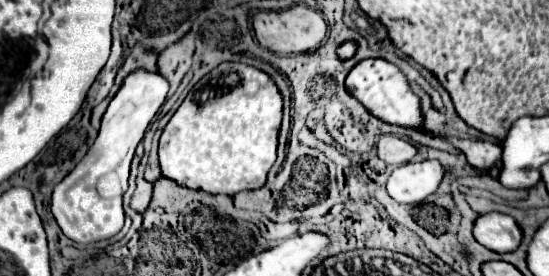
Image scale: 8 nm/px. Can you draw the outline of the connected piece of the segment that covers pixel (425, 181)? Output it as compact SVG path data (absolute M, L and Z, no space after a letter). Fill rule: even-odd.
M420 161L408 163L402 169L394 169L388 179L388 193L398 203L422 203L432 195L446 175L446 167L438 161Z

